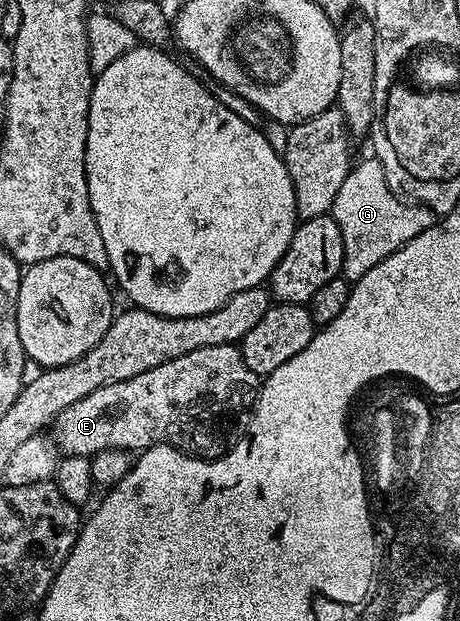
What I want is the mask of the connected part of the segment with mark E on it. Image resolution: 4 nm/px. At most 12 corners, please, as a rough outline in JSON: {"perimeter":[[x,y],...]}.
{"perimeter":[[197,348],[89,392],[57,419],[64,455],[160,445],[202,406],[239,410],[260,375]]}

